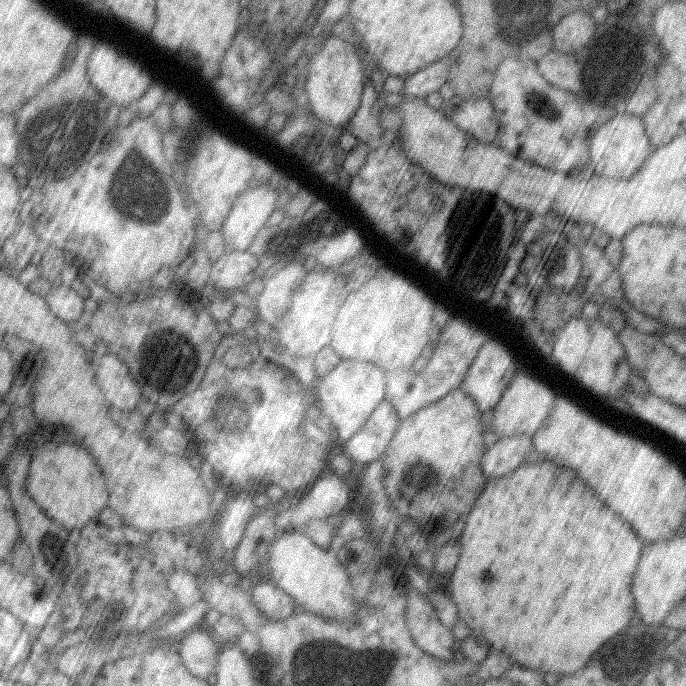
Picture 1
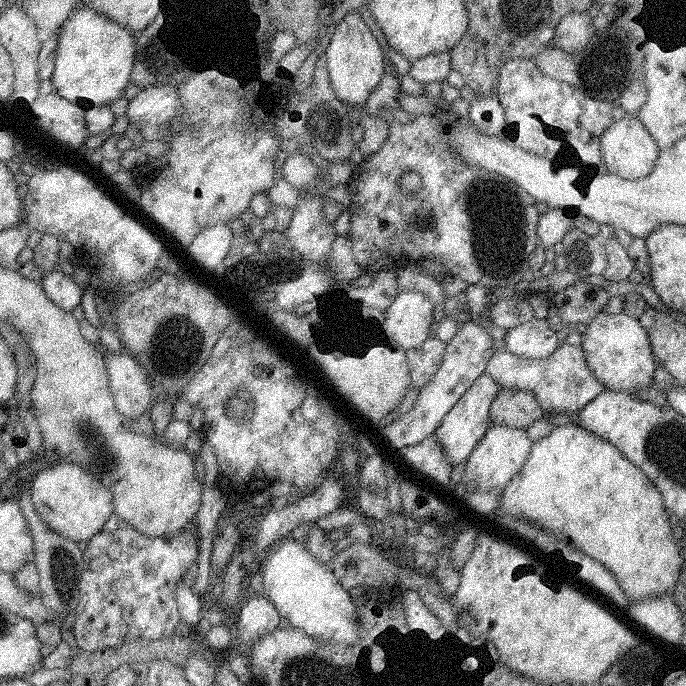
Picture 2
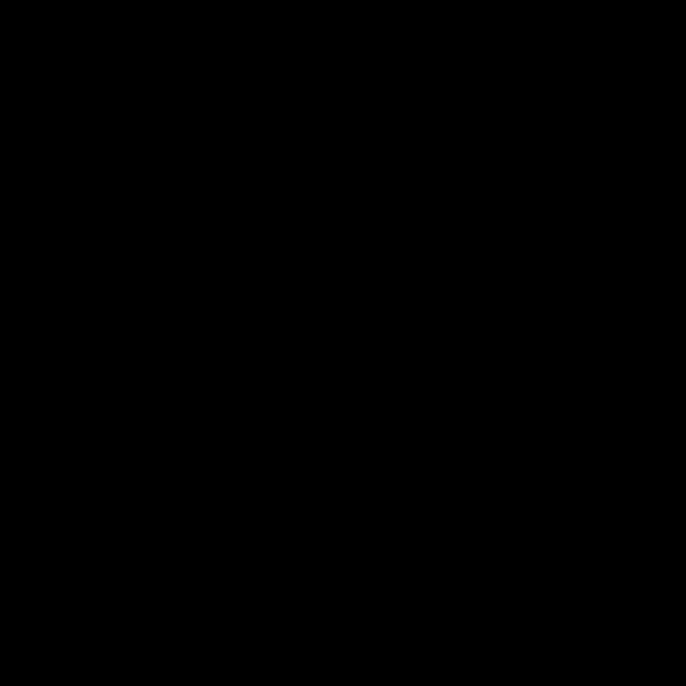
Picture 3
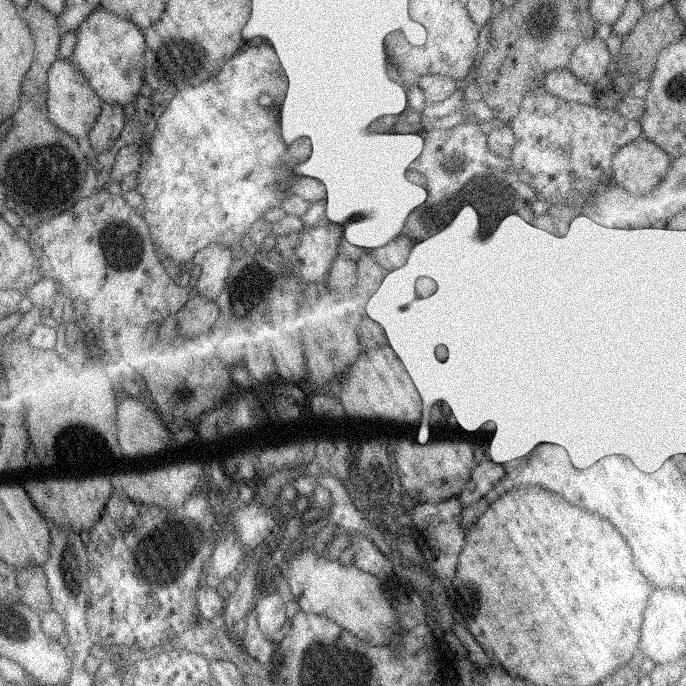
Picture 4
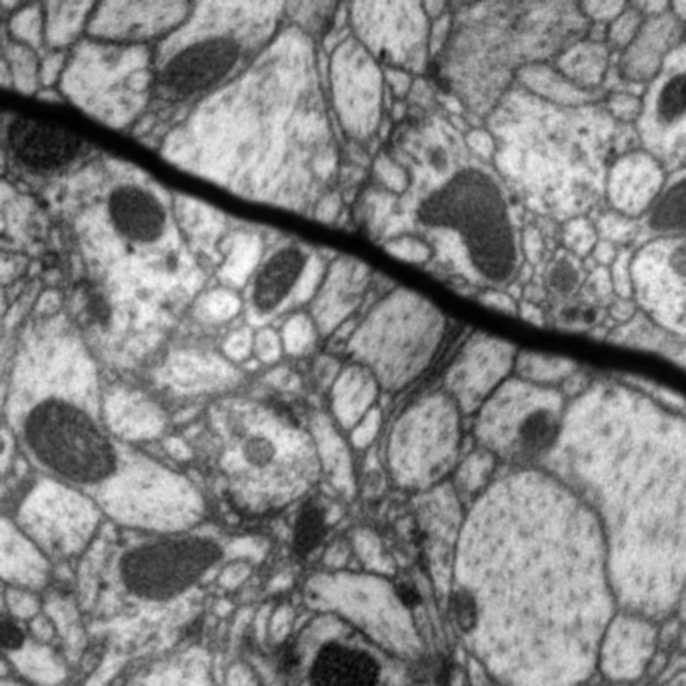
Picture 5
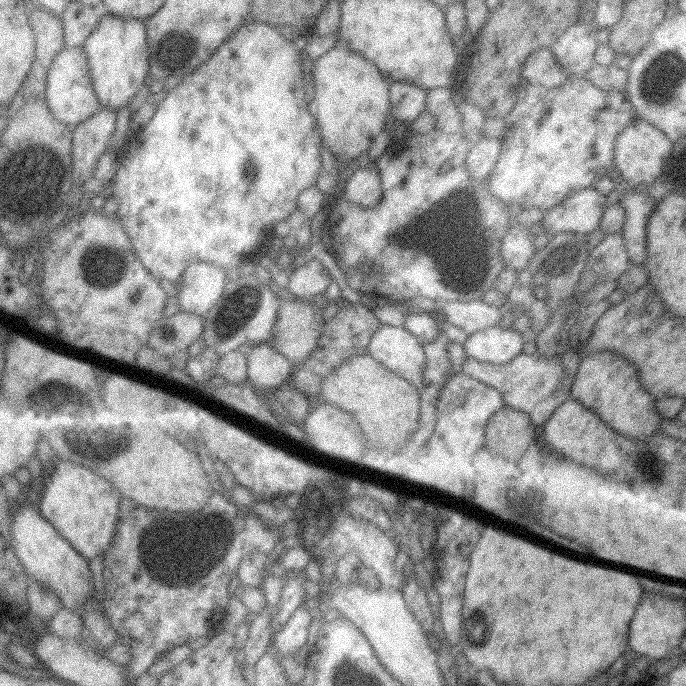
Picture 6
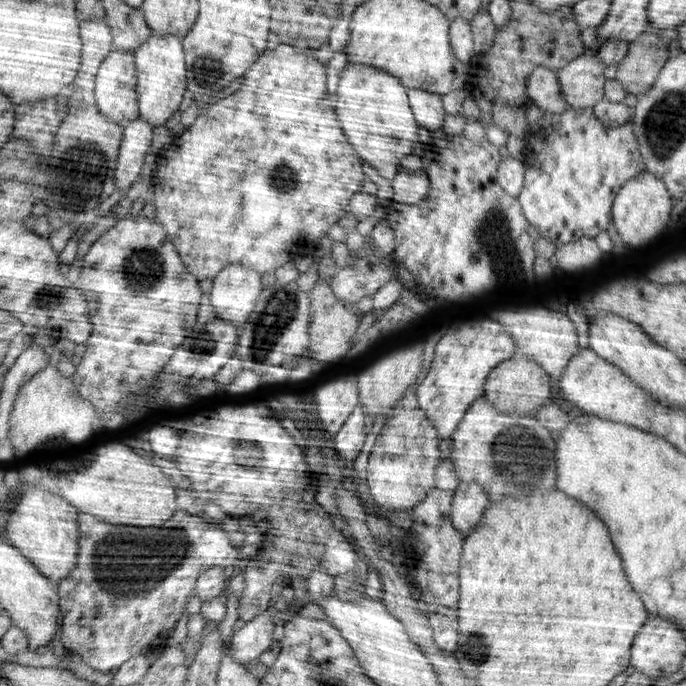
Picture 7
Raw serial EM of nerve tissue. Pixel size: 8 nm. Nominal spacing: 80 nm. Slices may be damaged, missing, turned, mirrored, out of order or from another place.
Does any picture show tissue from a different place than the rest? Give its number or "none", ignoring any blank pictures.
none

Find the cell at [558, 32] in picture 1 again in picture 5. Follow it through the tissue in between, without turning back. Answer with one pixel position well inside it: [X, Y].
[583, 63]

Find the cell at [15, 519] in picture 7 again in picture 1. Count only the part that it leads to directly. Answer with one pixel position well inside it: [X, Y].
[65, 481]

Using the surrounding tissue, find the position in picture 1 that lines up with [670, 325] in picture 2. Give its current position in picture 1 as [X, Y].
[647, 337]

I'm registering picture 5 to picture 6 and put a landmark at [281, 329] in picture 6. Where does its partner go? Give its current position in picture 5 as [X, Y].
[320, 293]

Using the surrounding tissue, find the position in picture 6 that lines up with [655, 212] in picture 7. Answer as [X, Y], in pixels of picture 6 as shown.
[660, 158]

